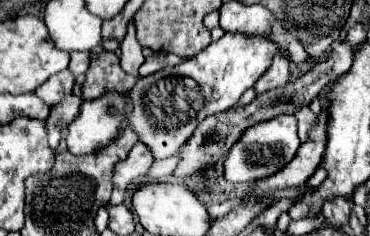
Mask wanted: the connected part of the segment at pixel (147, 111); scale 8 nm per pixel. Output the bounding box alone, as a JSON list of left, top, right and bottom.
[126,33,280,159]

